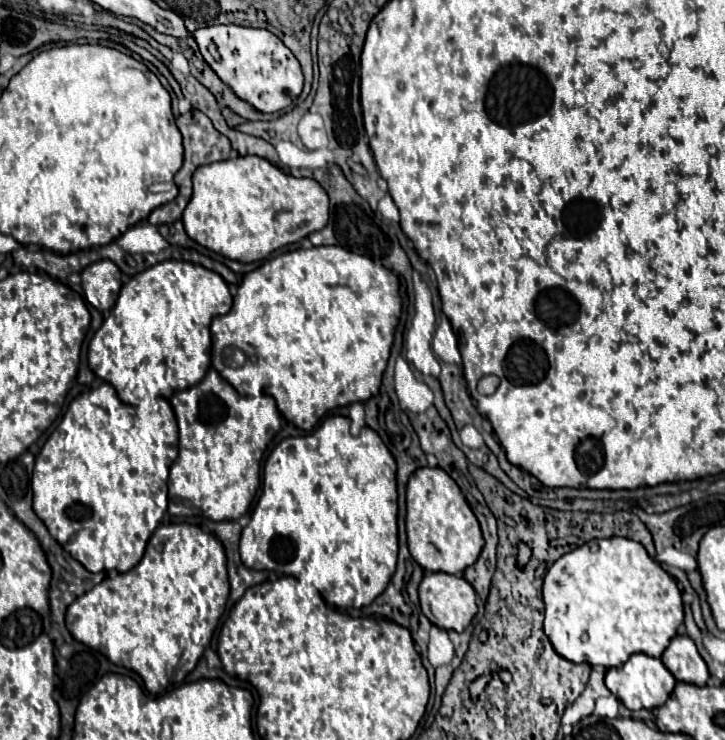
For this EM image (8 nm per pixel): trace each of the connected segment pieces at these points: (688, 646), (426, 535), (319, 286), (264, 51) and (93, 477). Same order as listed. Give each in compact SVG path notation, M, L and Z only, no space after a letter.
M677 635L671 639L671 645L661 655L661 661L677 681L705 685L709 679L707 665L687 635Z
M423 467L407 483L407 539L411 557L425 571L461 575L473 565L483 549L483 535L477 517L467 505L457 483L439 467Z
M301 247L271 259L265 259L261 263L259 269L247 273L243 277L243 283L237 289L237 295L233 299L233 309L227 315L219 315L213 319L211 323L211 363L215 367L215 371L219 371L219 375L223 375L223 379L227 379L227 383L231 383L235 387L235 391L239 391L239 395L271 395L277 403L279 413L291 421L293 425L297 425L303 431L313 431L319 421L323 419L323 415L335 407L345 407L351 403L365 403L367 399L371 399L371 395L379 393L381 387L381 377L383 371L387 367L389 361L389 351L393 345L393 333L395 327L399 323L401 317L401 295L399 295L399 279L397 275L393 275L389 269L385 269L383 265L371 261L369 257L345 251L341 247Z
M213 25L195 33L195 41L207 65L233 93L253 105L257 111L275 113L289 107L303 89L303 73L295 55L267 29L239 25Z
M147 379L147 387L141 385L141 401L137 405L125 405L119 401L115 389L109 383L103 383L101 387L77 397L67 413L63 415L59 427L51 433L51 437L47 439L47 443L43 445L41 453L37 455L35 461L35 471L33 471L33 479L31 479L31 489L33 489L33 509L35 513L41 517L41 521L45 521L49 533L53 535L53 539L57 539L57 543L69 551L87 571L91 573L99 573L99 571L111 571L117 569L121 573L129 571L131 567L135 567L139 563L139 559L143 557L145 545L151 537L151 533L159 526L165 511L169 504L167 477L169 477L169 467L177 457L177 445L179 445L179 437L177 437L177 419L173 413L173 407L169 405L169 399L163 399L157 395L157 389L153 385L151 379Z

